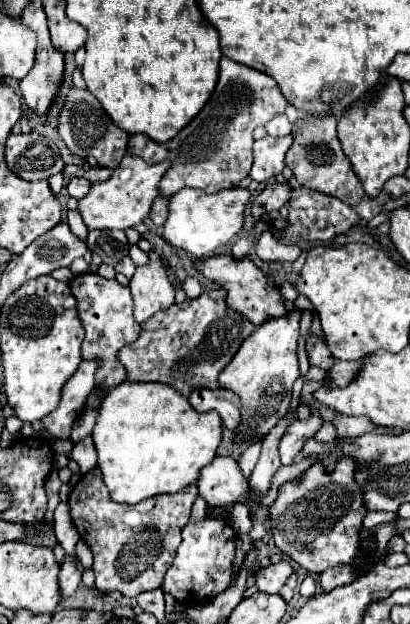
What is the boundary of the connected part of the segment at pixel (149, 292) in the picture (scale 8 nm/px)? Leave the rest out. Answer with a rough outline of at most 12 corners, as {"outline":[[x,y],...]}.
{"outline":[[160,261],[130,279],[138,323],[174,303],[174,287]]}

